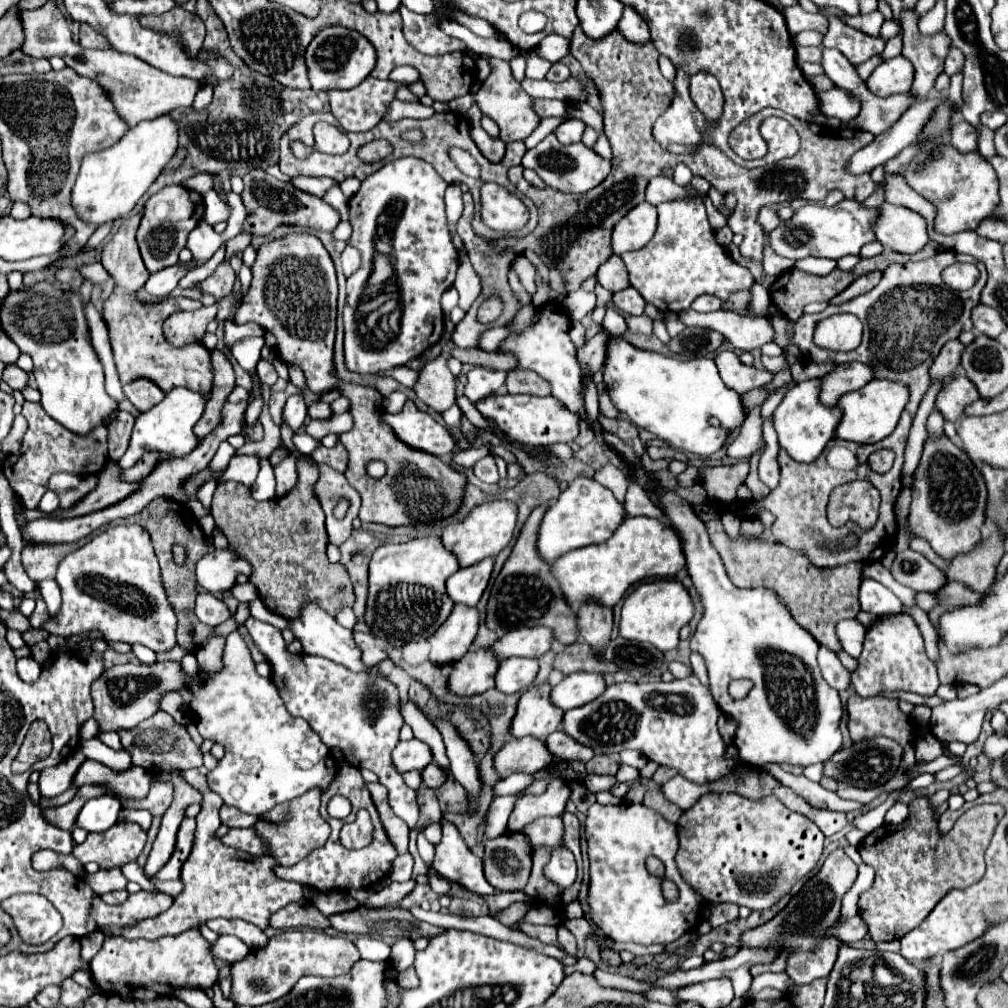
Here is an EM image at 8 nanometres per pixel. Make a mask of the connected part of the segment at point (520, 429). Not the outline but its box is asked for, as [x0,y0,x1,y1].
[475,395,579,445]

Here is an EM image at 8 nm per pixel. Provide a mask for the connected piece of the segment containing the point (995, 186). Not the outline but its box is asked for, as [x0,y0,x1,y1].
[903,143,999,235]

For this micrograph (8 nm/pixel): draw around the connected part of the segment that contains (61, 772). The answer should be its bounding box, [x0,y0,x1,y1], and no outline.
[39,751,85,797]

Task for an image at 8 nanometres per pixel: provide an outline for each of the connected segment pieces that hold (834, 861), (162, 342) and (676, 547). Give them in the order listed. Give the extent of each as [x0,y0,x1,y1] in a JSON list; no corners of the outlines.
[[741,849,857,985],[103,215,213,393],[551,517,685,607]]

